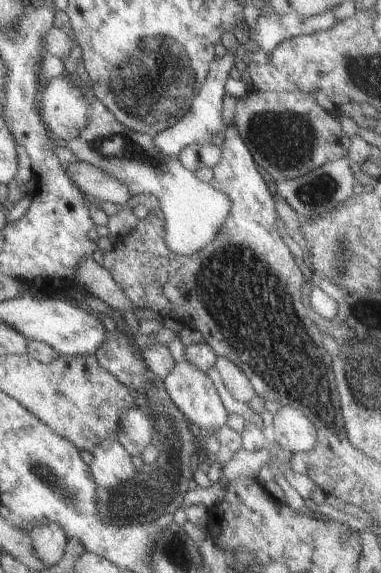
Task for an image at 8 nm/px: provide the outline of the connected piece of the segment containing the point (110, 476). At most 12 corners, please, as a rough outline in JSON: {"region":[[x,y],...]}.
{"region":[[113,438],[91,450],[95,485],[115,488],[135,475],[127,450]]}

